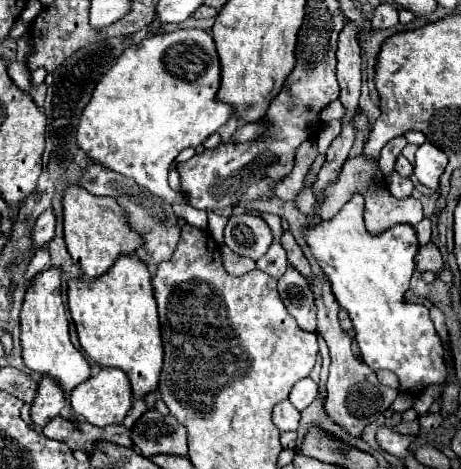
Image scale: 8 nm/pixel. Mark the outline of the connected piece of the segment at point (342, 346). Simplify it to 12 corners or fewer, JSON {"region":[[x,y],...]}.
{"region":[[309,279],[329,345],[325,409],[361,435],[397,397],[353,357],[327,279]]}

